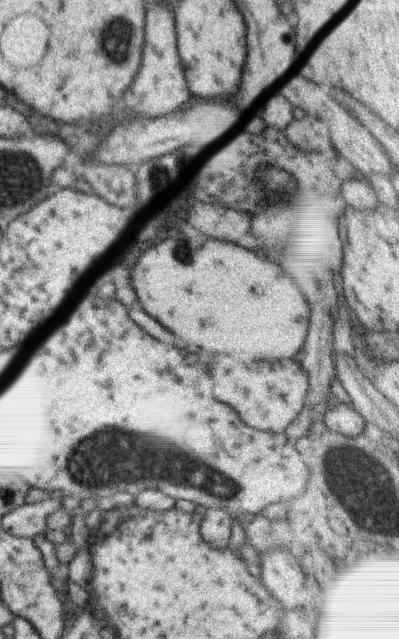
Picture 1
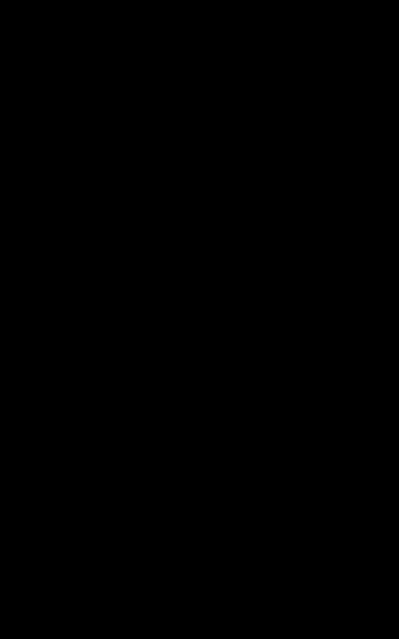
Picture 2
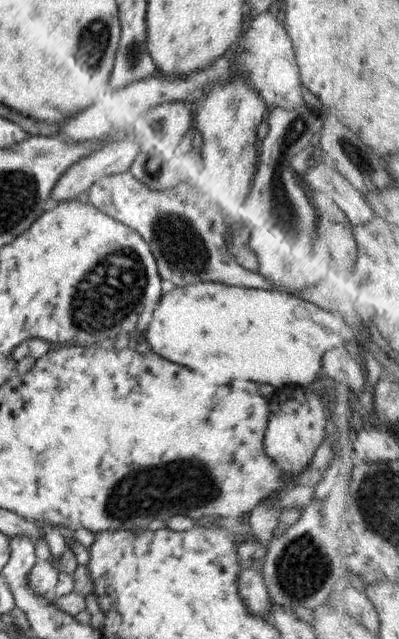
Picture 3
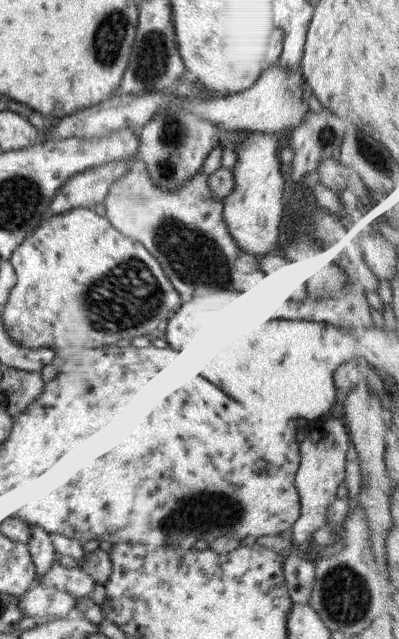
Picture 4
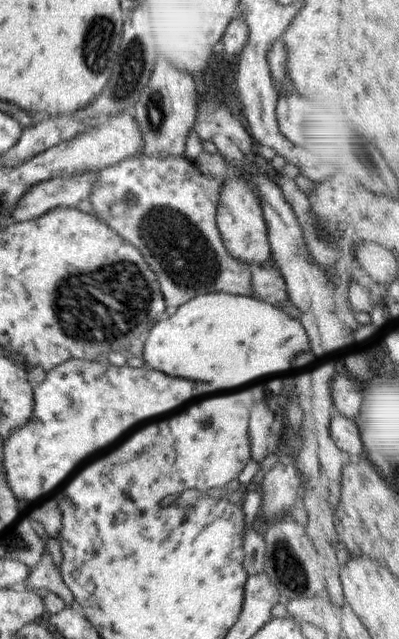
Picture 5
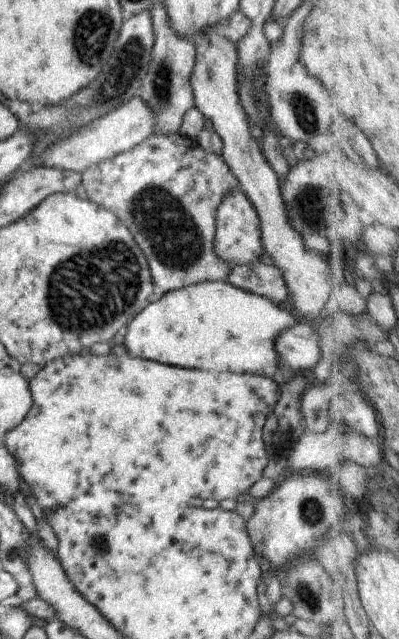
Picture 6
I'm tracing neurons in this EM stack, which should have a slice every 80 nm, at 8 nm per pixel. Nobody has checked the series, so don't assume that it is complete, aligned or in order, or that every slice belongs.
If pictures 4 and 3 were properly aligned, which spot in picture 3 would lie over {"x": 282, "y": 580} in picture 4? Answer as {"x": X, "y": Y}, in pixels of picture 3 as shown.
{"x": 240, "y": 555}

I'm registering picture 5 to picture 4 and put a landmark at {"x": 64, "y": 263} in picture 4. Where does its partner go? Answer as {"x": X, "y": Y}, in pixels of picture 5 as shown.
{"x": 40, "y": 263}

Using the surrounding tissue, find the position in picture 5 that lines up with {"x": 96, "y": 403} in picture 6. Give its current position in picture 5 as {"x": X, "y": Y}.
{"x": 109, "y": 419}

